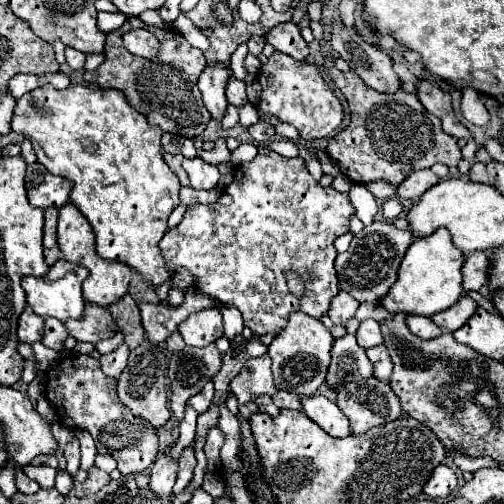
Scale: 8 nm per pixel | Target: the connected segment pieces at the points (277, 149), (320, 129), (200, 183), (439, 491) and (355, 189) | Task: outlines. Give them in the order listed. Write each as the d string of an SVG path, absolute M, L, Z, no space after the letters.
M276 139L276 141L272 141L268 147L270 147L274 153L284 155L284 157L296 157L296 155L298 155L298 147L296 147L292 141L288 141L288 139Z
M274 51L274 55L262 65L258 81L262 85L260 111L276 115L280 121L294 125L302 139L314 141L320 137L330 137L340 127L344 119L342 105L326 85L316 65L308 65L306 61L294 61L286 53Z
M194 157L194 159L184 159L182 167L188 173L190 185L194 189L214 189L216 187L220 175L214 165L204 163L200 157Z
M438 465L434 471L432 471L432 477L426 481L426 485L422 487L422 491L432 497L432 499L438 499L438 497L448 497L458 485L458 479L456 479L456 473L448 467L448 465Z
M352 185L348 195L350 195L350 201L352 201L354 209L356 209L356 217L364 225L370 225L374 215L376 215L376 211L378 211L378 203L372 197L372 193L364 185Z

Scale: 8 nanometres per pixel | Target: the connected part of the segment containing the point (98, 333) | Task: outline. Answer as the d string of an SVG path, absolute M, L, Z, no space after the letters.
M92 303L86 305L82 319L68 319L64 327L68 335L72 335L76 341L88 341L88 343L108 339L116 333L116 323L110 317L108 309L96 307Z

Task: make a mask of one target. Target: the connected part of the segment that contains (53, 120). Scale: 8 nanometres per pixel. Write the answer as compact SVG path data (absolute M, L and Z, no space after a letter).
M70 85L64 91L40 87L20 97L12 117L12 131L22 133L32 141L38 163L42 163L50 173L62 175L74 183L70 201L90 221L96 235L96 253L102 259L120 261L136 269L152 287L160 287L162 283L170 281L170 273L164 267L158 243L168 231L168 215L180 205L180 181L162 159L160 127L152 127L144 115L128 107L122 91L100 91L98 87Z

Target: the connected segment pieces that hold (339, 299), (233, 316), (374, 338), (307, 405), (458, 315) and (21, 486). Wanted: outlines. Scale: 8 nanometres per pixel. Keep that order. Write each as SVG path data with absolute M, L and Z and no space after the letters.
M340 291L340 293L332 299L332 303L330 303L328 317L332 319L334 325L344 325L350 317L354 317L356 307L358 307L358 301L356 301L350 293Z
M222 305L220 311L224 315L224 331L226 331L226 337L228 337L228 341L234 341L242 333L242 329L244 329L242 315L232 305Z
M364 319L360 321L360 327L356 331L356 339L360 347L374 347L382 345L382 335L380 335L380 323L374 319Z
M312 395L312 397L302 397L302 407L304 407L304 413L316 425L320 425L328 435L348 437L352 433L348 417L340 411L340 407L334 401L322 395Z
M462 297L456 305L452 305L450 309L446 311L440 311L436 315L432 315L432 321L444 329L444 331L456 331L460 329L476 311L476 303L470 299L470 297Z
M16 467L14 479L16 479L16 489L18 489L20 493L36 493L36 491L40 489L38 483L34 483L32 479L28 479L28 477L22 473L22 467Z

